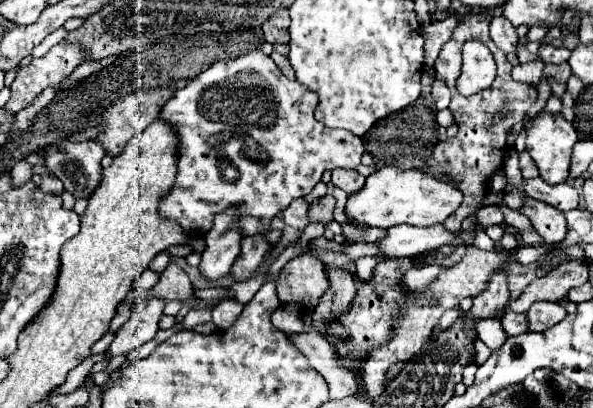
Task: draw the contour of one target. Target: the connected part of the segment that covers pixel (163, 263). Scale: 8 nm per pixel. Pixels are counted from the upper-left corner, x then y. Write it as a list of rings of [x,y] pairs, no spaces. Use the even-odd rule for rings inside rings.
[[[161,252],[161,254],[157,254],[153,260],[151,260],[151,264],[149,264],[149,270],[153,270],[153,272],[157,272],[157,274],[161,274],[165,268],[167,268],[167,264],[169,264],[169,254],[165,254],[165,252]]]

